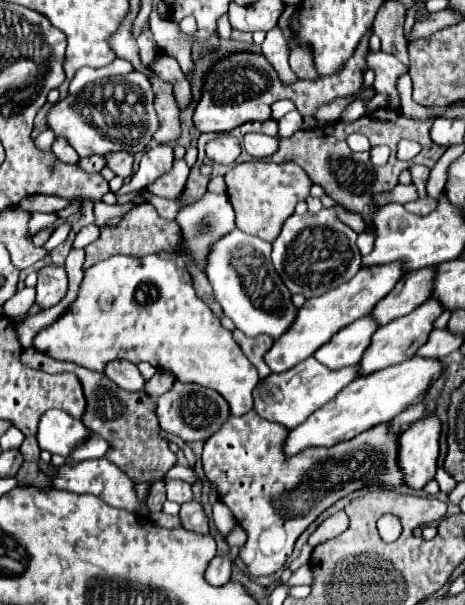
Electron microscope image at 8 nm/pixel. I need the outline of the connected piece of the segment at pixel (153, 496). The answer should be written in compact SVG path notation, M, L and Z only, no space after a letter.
M165 480L151 483L149 498L147 498L147 506L151 506L151 510L161 510L161 504L165 501L165 486Z

